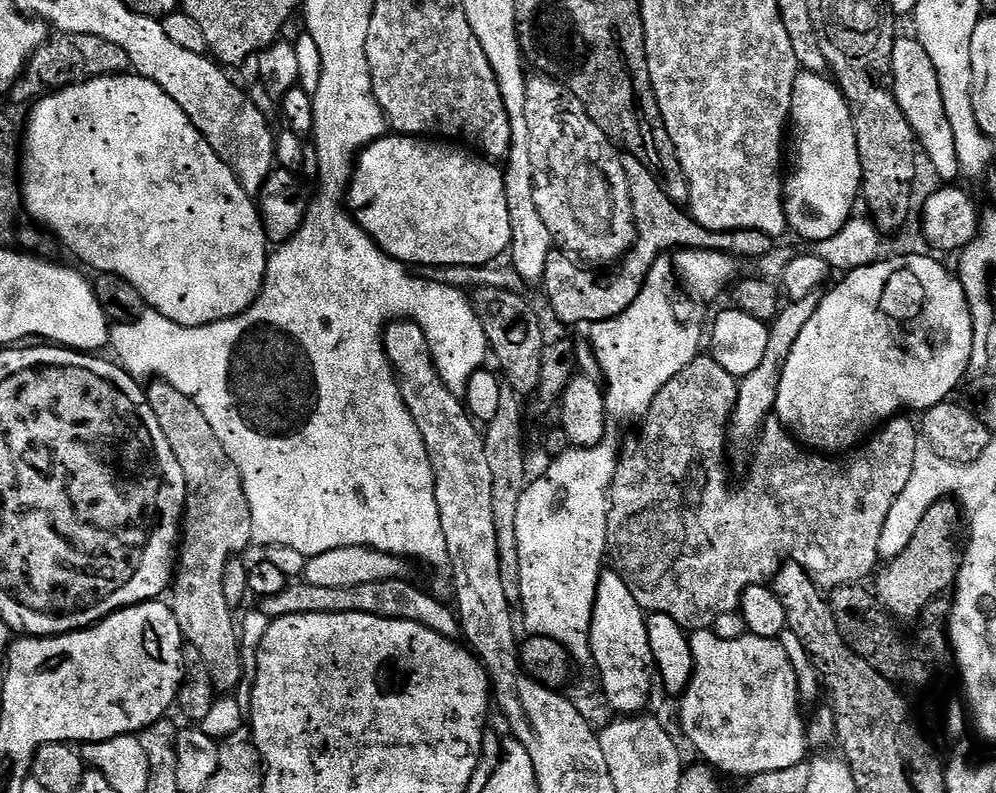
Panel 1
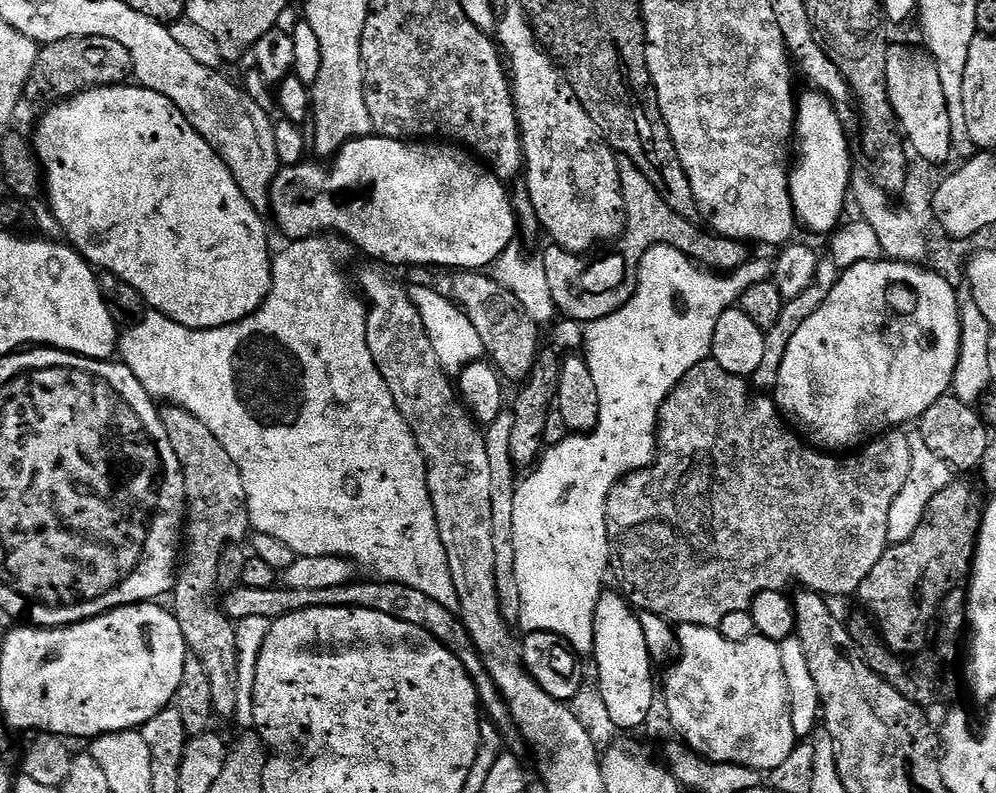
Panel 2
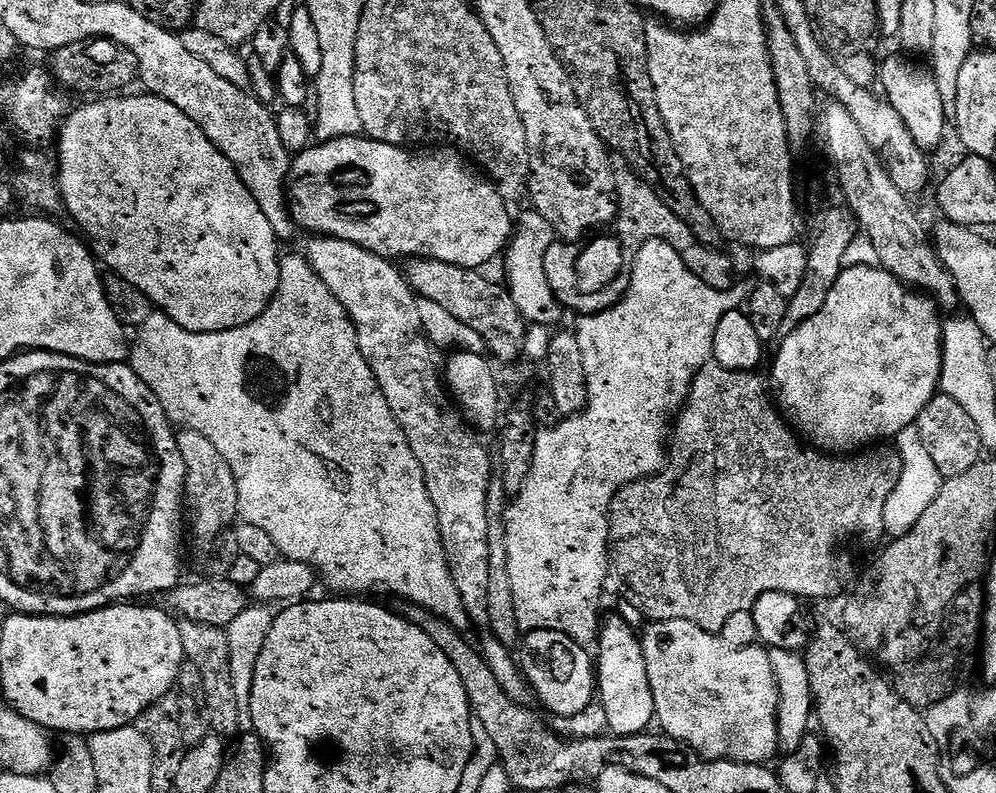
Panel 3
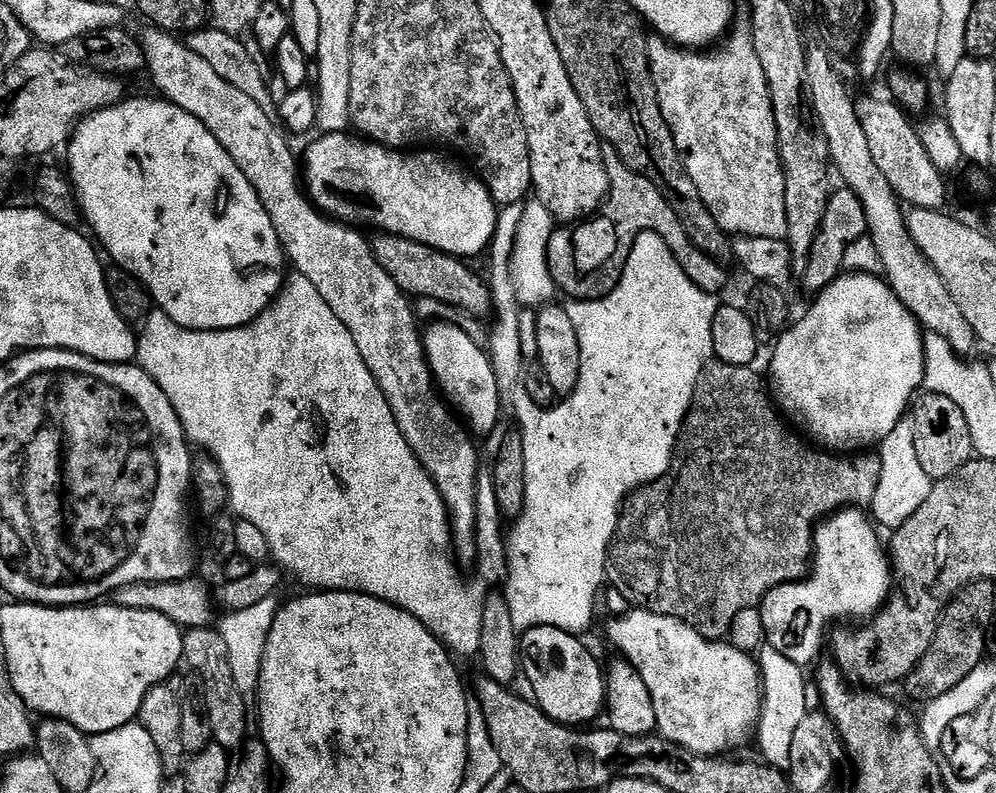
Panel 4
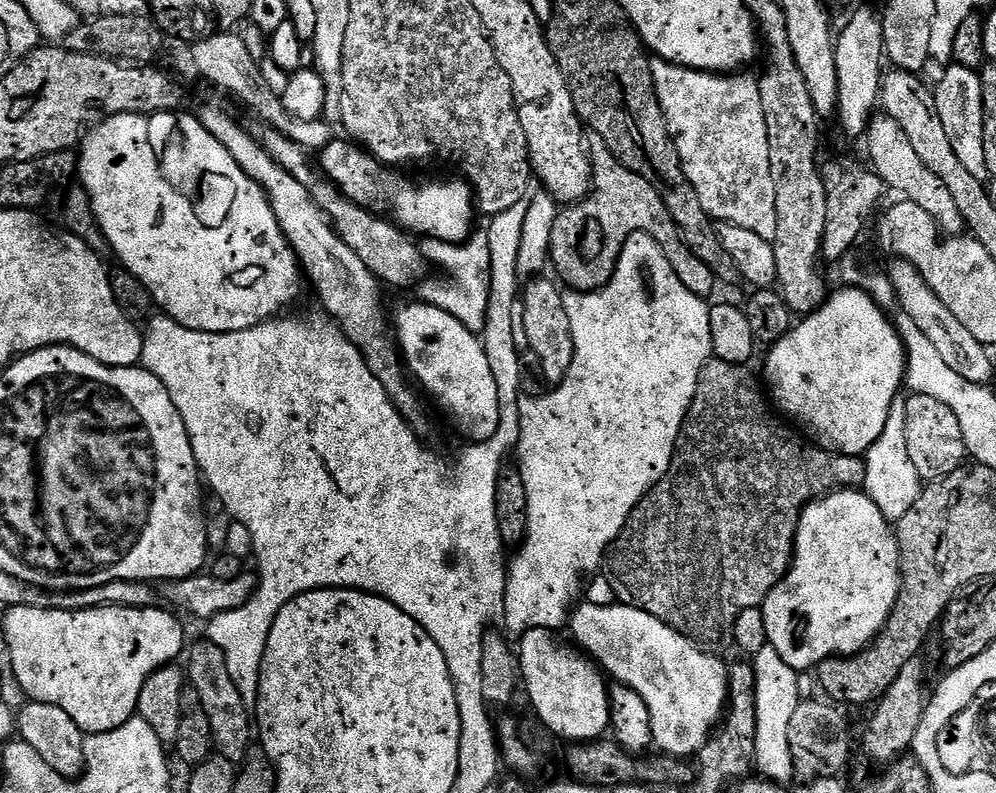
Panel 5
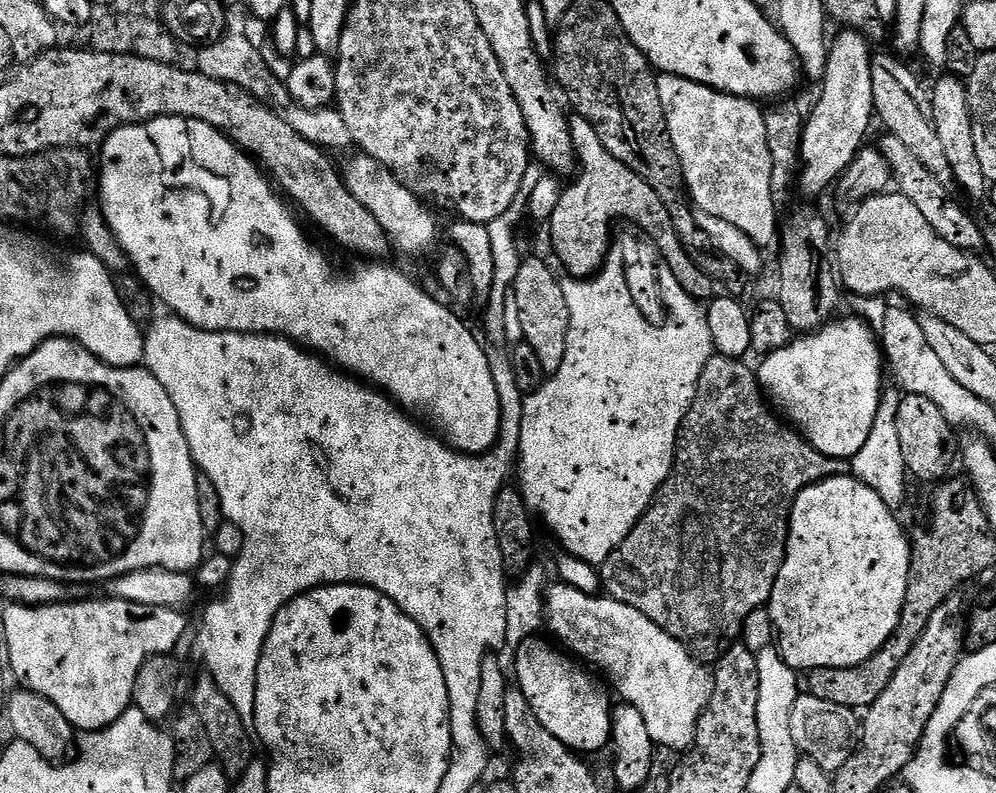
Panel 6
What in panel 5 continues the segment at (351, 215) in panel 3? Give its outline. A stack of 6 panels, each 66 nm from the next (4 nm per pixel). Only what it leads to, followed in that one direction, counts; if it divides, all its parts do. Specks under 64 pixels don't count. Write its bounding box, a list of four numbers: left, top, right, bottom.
[318,138,478,244]

